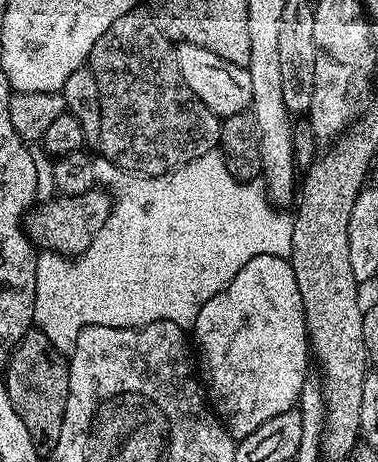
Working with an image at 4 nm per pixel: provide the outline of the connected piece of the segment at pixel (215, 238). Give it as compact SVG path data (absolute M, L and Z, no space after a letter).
M220 149L168 174L142 176L108 164L100 167L99 174L100 185L111 195L109 225L76 260L48 252L37 255L33 321L61 354L73 353L79 332L88 326L140 328L149 322L167 321L182 328L192 327L199 308L225 289L247 260L255 260L255 256L291 256L292 217L274 209L260 185L239 182L231 176Z

